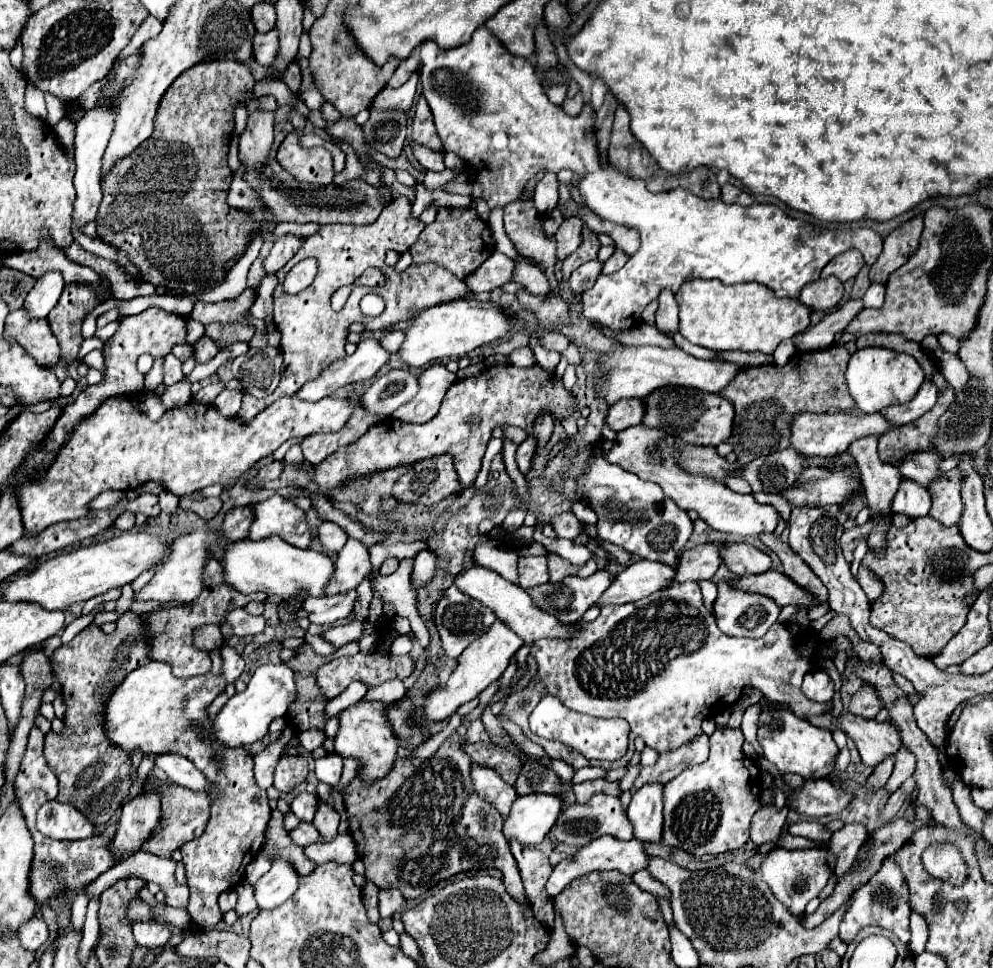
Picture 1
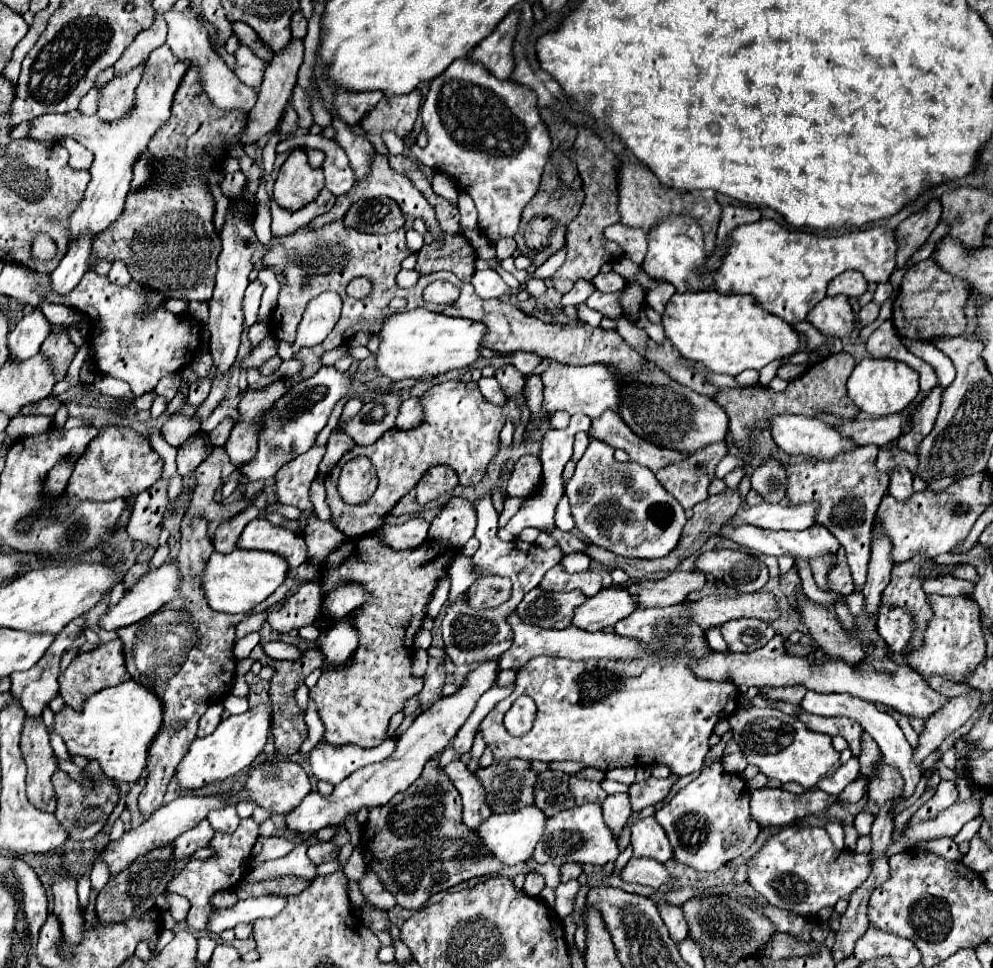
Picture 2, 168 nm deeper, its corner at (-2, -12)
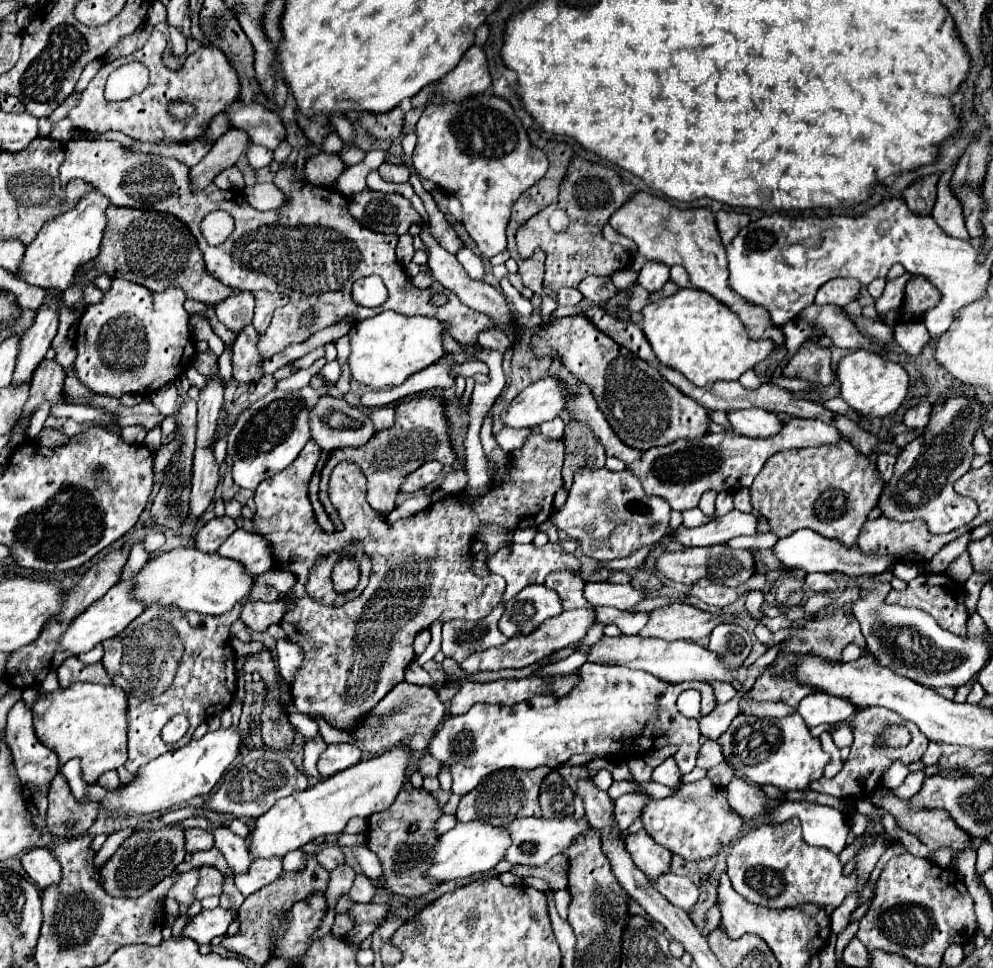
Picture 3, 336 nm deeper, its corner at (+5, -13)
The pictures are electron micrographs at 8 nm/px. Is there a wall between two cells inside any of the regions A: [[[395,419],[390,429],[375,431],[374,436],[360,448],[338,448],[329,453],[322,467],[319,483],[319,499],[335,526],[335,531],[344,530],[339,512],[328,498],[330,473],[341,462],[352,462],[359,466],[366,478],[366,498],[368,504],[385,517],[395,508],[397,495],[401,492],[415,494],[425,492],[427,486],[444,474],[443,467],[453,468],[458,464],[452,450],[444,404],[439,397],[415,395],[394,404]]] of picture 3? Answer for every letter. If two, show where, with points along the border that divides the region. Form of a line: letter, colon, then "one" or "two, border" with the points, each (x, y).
A: two, border (444, 466), (439, 461), (427, 460), (414, 469), (401, 482), (399, 486), (401, 490)

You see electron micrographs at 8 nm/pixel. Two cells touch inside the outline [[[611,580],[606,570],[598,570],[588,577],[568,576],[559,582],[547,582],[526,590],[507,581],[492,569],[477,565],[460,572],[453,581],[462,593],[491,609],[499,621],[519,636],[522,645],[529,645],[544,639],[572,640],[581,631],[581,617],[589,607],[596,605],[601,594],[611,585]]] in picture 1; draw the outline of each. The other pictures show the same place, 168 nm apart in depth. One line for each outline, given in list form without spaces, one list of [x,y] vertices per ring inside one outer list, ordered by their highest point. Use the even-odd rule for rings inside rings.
[[[472,566],[465,572],[460,572],[454,576],[455,585],[462,593],[470,595],[473,599],[480,601],[495,613],[497,619],[507,625],[509,630],[514,632],[522,640],[522,645],[529,645],[537,640],[572,640],[581,631],[578,622],[562,623],[555,615],[543,612],[533,604],[531,596],[526,589],[519,588],[518,584],[507,581],[499,573],[483,566]]]
[[[606,570],[588,577],[568,576],[559,582],[547,582],[527,589],[533,604],[543,612],[555,615],[562,623],[580,622],[589,607],[596,605],[601,594],[611,585]]]

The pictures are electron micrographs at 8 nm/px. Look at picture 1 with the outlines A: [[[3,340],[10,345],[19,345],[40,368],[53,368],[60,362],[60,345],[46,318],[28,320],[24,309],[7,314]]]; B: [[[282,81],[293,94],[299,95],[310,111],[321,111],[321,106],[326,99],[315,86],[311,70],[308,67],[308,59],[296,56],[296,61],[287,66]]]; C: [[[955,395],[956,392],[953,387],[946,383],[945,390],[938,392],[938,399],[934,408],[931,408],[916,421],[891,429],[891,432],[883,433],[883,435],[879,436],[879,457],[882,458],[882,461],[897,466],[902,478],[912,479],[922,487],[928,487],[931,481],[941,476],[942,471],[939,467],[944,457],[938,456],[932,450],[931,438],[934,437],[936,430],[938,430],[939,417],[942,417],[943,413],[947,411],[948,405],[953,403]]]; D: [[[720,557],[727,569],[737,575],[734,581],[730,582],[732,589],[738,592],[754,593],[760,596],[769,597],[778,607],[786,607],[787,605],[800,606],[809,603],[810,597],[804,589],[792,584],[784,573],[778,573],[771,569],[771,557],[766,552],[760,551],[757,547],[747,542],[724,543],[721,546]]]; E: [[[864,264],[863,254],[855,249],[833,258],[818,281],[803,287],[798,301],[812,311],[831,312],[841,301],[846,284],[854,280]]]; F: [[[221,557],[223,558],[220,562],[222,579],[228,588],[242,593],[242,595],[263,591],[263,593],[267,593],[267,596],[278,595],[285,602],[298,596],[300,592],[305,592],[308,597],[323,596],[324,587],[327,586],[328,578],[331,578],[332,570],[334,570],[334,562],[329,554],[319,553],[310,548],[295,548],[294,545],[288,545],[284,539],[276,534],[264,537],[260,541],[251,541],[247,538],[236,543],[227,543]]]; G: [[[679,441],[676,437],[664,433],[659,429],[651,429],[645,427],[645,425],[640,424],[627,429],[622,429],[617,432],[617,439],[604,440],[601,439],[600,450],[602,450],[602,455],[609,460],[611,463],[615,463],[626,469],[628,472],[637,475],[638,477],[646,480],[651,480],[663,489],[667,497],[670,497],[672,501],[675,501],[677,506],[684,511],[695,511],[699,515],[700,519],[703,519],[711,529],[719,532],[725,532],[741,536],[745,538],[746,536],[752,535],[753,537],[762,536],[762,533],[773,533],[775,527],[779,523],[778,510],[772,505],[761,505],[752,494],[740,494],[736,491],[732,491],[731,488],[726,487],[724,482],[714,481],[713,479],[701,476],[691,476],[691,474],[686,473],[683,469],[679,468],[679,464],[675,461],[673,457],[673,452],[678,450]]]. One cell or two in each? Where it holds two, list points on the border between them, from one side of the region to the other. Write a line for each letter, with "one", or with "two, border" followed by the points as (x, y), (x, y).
A: one
B: two, border (296, 61), (301, 72), (298, 93)
C: two, border (932, 451), (911, 452), (895, 465)
D: two, border (770, 569), (759, 574), (744, 575), (737, 578)
E: two, border (820, 278), (834, 275), (846, 283)
F: one
G: one

